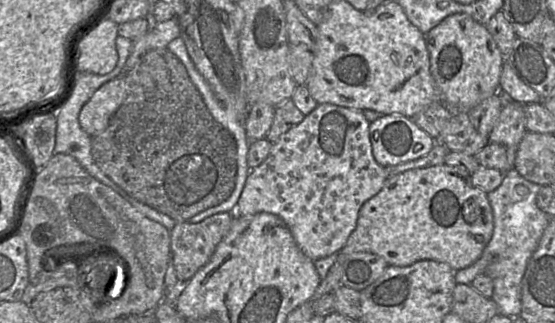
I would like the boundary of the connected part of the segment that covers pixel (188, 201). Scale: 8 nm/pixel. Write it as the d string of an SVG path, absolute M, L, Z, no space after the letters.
M156 48L144 54L139 63L126 72L125 76L127 97L109 120L106 129L98 135L91 136L91 154L95 164L129 197L169 216L175 222L186 222L199 212L226 200L233 192L237 181L235 143L231 140L229 132L213 118L183 63L167 48Z

